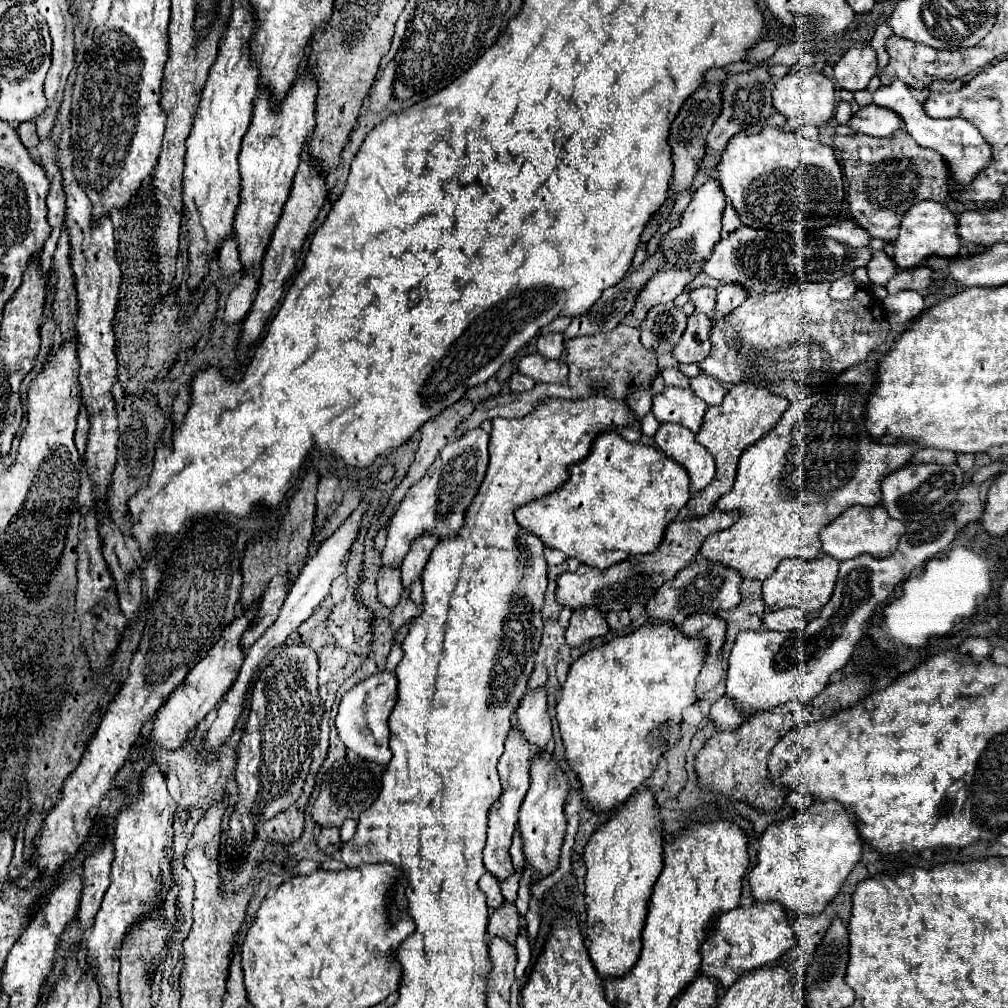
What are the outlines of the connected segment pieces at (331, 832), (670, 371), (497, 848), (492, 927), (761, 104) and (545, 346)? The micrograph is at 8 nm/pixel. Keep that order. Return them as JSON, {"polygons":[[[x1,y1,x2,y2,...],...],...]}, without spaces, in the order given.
{"polygons":[[[322,828,320,838,318,838,318,848,324,850,326,854,334,856,336,852,340,852,342,848,342,840,340,840,340,828]],[[666,368,660,372,660,376,664,378,666,386,680,386,680,388,690,386,690,378,686,374,682,374,678,368]],[[512,728,512,732,509,732,505,742,504,756,498,762,498,776,502,782,502,794,500,794,498,802,492,806,492,812,488,816,488,842,484,848,484,866,498,880,506,880,514,872,508,848,512,844,512,834,518,824,518,808,528,792,530,758,532,758,532,750,528,748,528,744,524,744,524,740,520,740,520,732,516,732,516,728]],[[504,902,502,908,498,908,490,914,488,934,490,936,500,936,508,944,514,944,516,936,518,936,518,922,520,922,520,918,518,918,516,906,510,904,510,902]],[[768,66,754,68,752,72,744,74,732,74,724,82,724,108,720,118,716,118,716,124,706,136,706,144,710,150,724,150,728,140,736,136,738,132,746,130,752,124,758,124,774,114,772,106,772,80,768,76]],[[544,334,538,338,538,352,546,358,558,360,564,350,564,334]]]}

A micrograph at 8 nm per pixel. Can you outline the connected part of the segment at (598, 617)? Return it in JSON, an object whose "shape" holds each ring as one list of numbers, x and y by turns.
{"shape":[[584,608,572,614,564,638,570,644,570,648,578,648,588,640,604,636,606,632,608,632,608,624,602,618,602,614,596,612,596,608]]}

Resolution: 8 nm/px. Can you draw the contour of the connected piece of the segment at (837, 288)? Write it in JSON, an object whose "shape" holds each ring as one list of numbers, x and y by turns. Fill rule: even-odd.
{"shape":[[846,274,840,280,832,282,830,296,836,298,836,300,848,300,848,298,852,298,856,294,856,290,858,290,858,284,854,282,854,276,852,274]]}

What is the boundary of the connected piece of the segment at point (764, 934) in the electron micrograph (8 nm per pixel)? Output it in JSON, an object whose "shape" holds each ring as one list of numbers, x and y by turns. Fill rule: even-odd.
{"shape":[[756,902,750,908,734,908,722,914,708,934,706,942,700,946,702,954,702,974,714,978,720,988,734,984,744,972,752,972,760,966,774,964,786,952,794,948,794,930,790,916,778,902]]}

